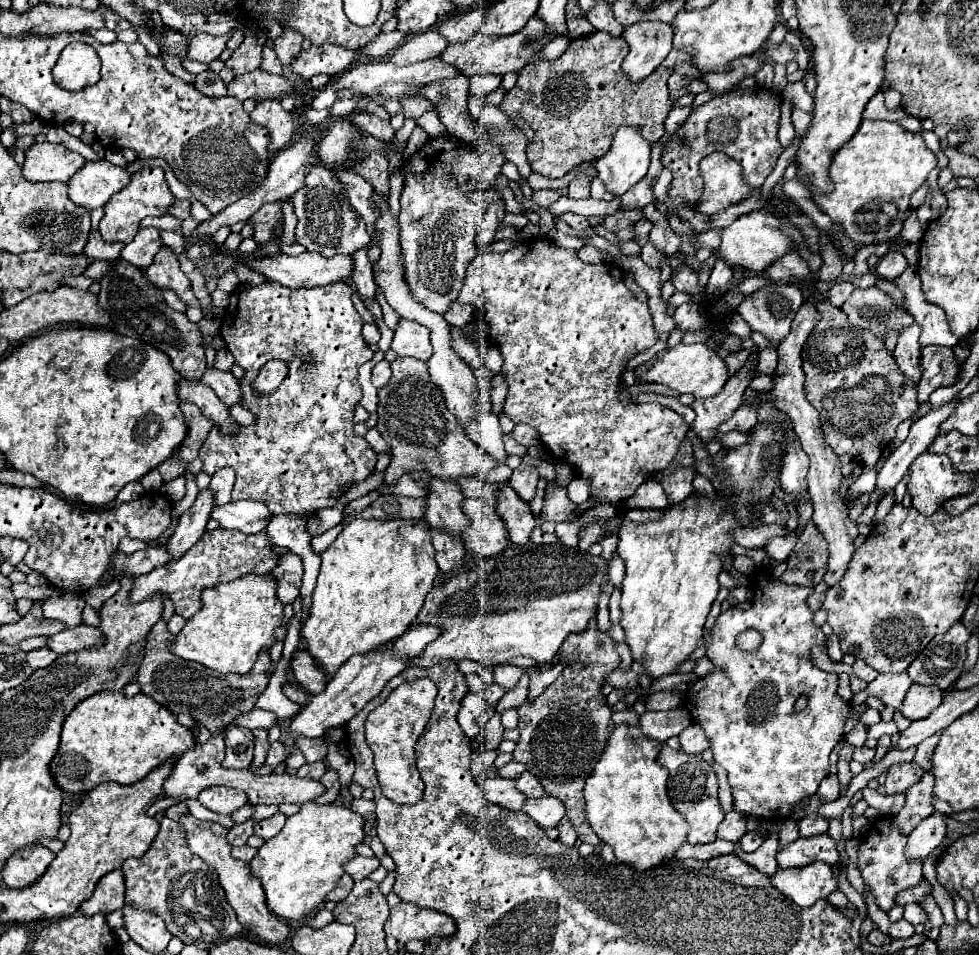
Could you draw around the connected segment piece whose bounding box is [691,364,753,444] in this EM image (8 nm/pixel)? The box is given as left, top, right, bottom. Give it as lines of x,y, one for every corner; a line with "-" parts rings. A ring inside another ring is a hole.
745,364
737,372
737,376
733,376
725,382
723,390
717,396
711,396
705,400
695,400
695,404
691,408
695,410
697,418
693,420
691,430
703,444
713,442
717,436
717,426
727,422
733,416
733,412
741,406
743,392
751,380
753,380
753,374
749,372
749,364

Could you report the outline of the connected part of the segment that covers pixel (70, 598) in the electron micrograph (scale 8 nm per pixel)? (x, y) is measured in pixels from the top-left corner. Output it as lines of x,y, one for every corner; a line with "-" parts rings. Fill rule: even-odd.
53,592
51,598
47,598
41,608
43,616
51,620
60,620
67,628
75,628
83,624
82,612
85,608
85,600
79,594
71,592

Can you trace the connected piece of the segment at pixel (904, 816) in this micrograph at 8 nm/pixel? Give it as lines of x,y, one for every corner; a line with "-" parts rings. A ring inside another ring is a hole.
931,772
925,774
921,778
921,782
907,788
905,794
907,794
907,802
901,808
901,812
895,816
895,820
899,824
899,830
907,836
911,830
917,828
917,824
921,820
925,820
927,816
933,814
933,806
931,806
931,800
933,800
933,776
931,776

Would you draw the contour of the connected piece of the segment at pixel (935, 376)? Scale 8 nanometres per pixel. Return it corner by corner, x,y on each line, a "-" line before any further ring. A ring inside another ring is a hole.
923,346
921,348
923,376
919,382
919,402
927,402
929,394
939,386
953,386
961,372
961,362
957,360
953,348
945,346

